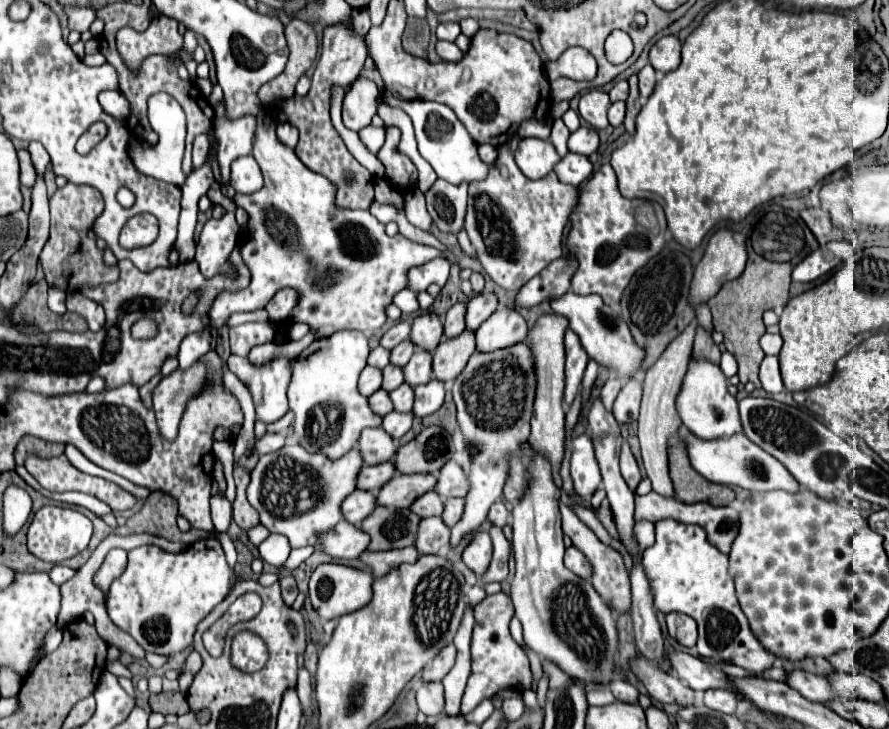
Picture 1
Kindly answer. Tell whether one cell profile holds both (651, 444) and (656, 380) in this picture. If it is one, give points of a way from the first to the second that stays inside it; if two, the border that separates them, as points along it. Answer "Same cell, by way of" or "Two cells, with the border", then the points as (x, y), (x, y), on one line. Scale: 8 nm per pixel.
Same cell, by way of (652, 412)

